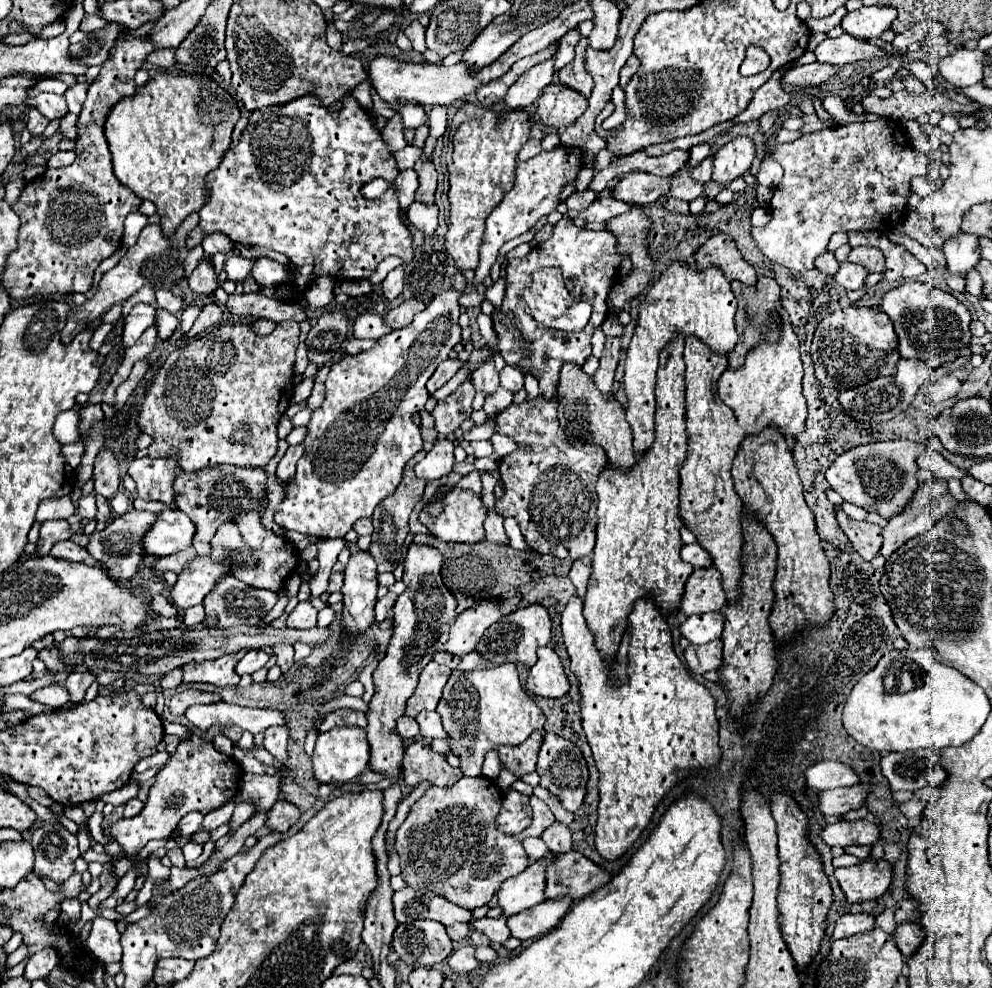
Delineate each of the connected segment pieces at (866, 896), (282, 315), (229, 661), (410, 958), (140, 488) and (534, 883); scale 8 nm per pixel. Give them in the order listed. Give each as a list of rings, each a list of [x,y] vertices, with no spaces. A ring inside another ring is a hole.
[[[865,859],[861,861],[861,865],[835,869],[835,877],[839,879],[839,885],[851,905],[873,901],[883,897],[885,891],[889,889],[891,865],[883,859]]]
[[[233,293],[227,301],[227,307],[231,313],[241,317],[257,317],[257,319],[271,319],[275,323],[291,319],[291,321],[303,321],[307,319],[305,309],[301,309],[297,303],[285,303],[279,299],[269,299],[261,293]]]
[[[245,651],[229,653],[213,661],[201,661],[201,663],[187,663],[183,665],[183,681],[185,683],[213,683],[219,687],[233,687],[241,681],[241,677],[235,673],[235,665],[245,655]]]
[[[411,921],[397,925],[393,949],[409,967],[433,967],[451,955],[453,941],[439,921]]]
[[[135,459],[127,471],[135,483],[137,493],[145,501],[161,501],[165,505],[175,505],[173,479],[175,463],[169,459]]]
[[[549,853],[543,859],[529,865],[523,873],[507,879],[501,885],[497,897],[499,897],[499,905],[503,907],[505,917],[511,917],[525,909],[531,909],[533,905],[537,905],[545,899],[547,865],[551,865],[555,861],[557,861],[557,855]]]

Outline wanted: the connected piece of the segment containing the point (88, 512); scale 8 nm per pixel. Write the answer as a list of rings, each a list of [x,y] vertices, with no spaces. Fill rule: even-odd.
[[[95,495],[81,497],[79,503],[77,503],[77,513],[79,513],[83,519],[93,519],[93,517],[95,517]]]

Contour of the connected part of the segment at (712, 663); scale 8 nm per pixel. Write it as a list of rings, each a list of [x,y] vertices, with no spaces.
[[[715,639],[713,643],[699,645],[699,647],[689,645],[685,649],[685,661],[687,661],[687,667],[697,675],[719,669],[723,665],[723,643],[721,643],[721,639]]]

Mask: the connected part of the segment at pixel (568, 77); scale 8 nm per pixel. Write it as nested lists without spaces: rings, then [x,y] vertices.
[[[581,37],[579,43],[577,43],[577,47],[575,47],[575,59],[557,73],[561,83],[567,83],[567,85],[575,87],[583,95],[589,95],[591,89],[593,89],[593,79],[591,79],[591,75],[585,69],[587,47],[589,47],[589,39]]]

